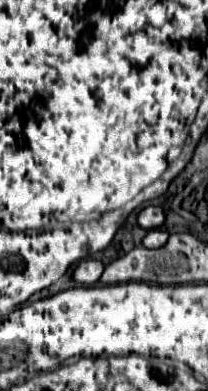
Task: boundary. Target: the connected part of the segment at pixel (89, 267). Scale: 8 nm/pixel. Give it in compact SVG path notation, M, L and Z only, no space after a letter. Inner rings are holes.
M87 259L87 261L81 261L81 263L77 265L77 269L73 271L73 279L79 281L79 283L91 285L91 283L97 283L97 281L99 281L103 269L105 269L105 265L103 265L101 261L97 261L97 259Z

